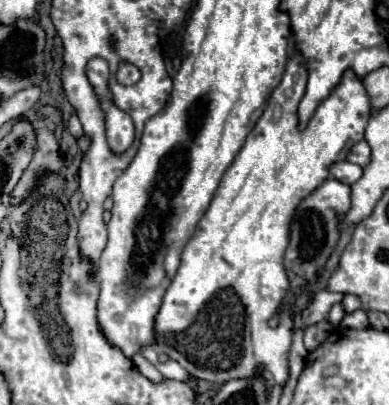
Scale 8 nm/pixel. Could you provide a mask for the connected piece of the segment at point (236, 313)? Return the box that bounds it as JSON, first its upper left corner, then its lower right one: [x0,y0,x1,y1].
[156,50,372,386]

